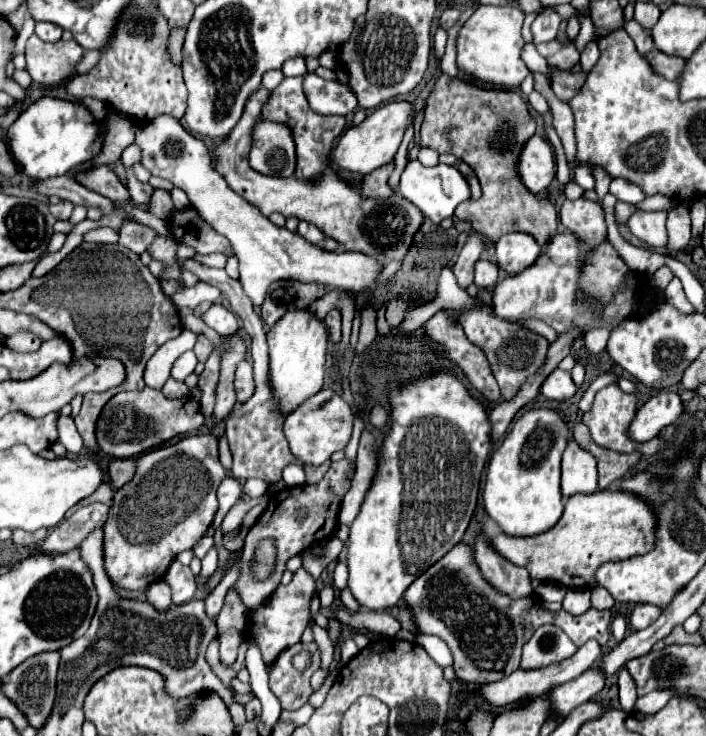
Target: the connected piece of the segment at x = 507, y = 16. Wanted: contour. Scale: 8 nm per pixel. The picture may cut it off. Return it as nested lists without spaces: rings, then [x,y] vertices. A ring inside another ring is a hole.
[[[478,6],[478,10],[464,22],[456,36],[456,66],[460,72],[474,76],[476,80],[492,86],[492,88],[518,88],[522,80],[530,74],[526,64],[520,60],[520,52],[524,46],[522,40],[522,22],[524,22],[524,12],[512,6]]]

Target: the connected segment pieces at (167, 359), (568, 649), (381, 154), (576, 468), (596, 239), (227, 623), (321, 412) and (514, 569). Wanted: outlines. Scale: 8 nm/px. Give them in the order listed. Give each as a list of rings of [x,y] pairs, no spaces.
[[[184,330],[178,338],[174,340],[168,340],[168,344],[164,344],[146,364],[144,368],[144,382],[146,386],[152,386],[152,388],[162,388],[164,382],[170,378],[170,370],[172,370],[172,364],[174,360],[186,352],[186,350],[192,350],[194,344],[196,344],[196,334],[190,332],[190,330]]]
[[[552,624],[540,626],[524,646],[520,668],[544,668],[548,664],[570,658],[576,652],[574,642]]]
[[[392,100],[388,104],[384,104],[382,108],[378,108],[376,112],[372,112],[372,116],[368,116],[362,124],[358,126],[350,126],[336,142],[336,146],[330,150],[328,154],[328,166],[338,166],[350,172],[358,172],[358,174],[370,174],[372,170],[390,164],[394,160],[394,154],[402,142],[404,130],[408,126],[408,116],[412,112],[412,104],[410,102],[402,102],[402,100]]]
[[[574,440],[568,442],[568,448],[562,454],[560,490],[562,498],[570,498],[574,494],[592,494],[598,490],[596,458],[584,452]]]
[[[586,198],[566,200],[560,208],[560,220],[576,236],[582,254],[592,252],[606,242],[606,222],[598,202]]]
[[[230,588],[224,600],[224,606],[218,614],[216,626],[218,626],[218,640],[220,640],[219,653],[223,665],[231,666],[238,653],[238,647],[244,638],[244,626],[246,626],[246,614],[248,608],[240,602],[240,594]]]
[[[324,388],[312,398],[308,398],[300,408],[296,408],[284,422],[284,434],[292,448],[292,454],[300,458],[304,464],[322,464],[326,462],[334,452],[344,450],[354,426],[354,412],[348,402],[344,402],[342,396],[338,396],[334,390]]]
[[[478,536],[474,560],[480,568],[482,578],[492,588],[496,588],[496,592],[502,592],[504,596],[510,596],[510,598],[524,598],[532,592],[532,584],[526,568],[508,564],[508,560],[492,552],[488,538]]]

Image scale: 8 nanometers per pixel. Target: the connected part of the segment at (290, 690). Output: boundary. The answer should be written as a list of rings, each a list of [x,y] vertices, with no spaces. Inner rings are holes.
[[[298,642],[290,646],[278,656],[276,666],[270,672],[270,690],[280,700],[284,710],[298,710],[302,704],[308,702],[310,696],[310,676],[320,668],[320,650],[316,642]],[[300,650],[312,652],[312,666],[306,672],[298,672],[292,666],[292,656]]]

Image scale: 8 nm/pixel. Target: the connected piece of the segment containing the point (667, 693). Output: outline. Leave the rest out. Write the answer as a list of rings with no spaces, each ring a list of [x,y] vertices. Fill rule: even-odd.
[[[656,690],[643,697],[639,697],[635,705],[638,705],[638,712],[640,713],[655,714],[674,696],[676,694],[672,690]]]

